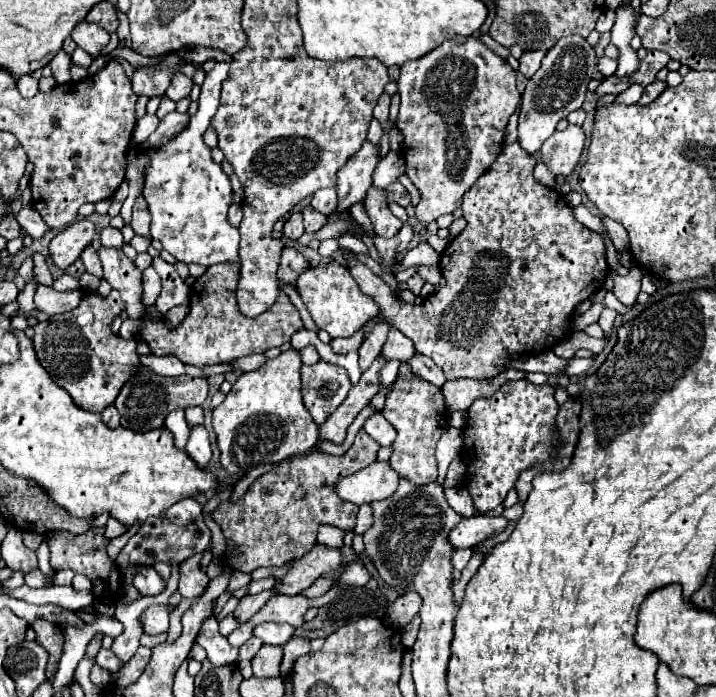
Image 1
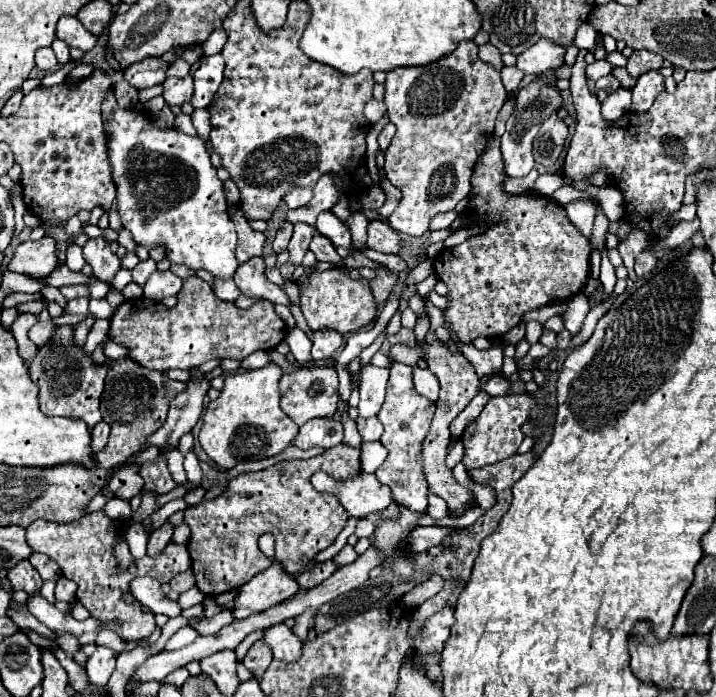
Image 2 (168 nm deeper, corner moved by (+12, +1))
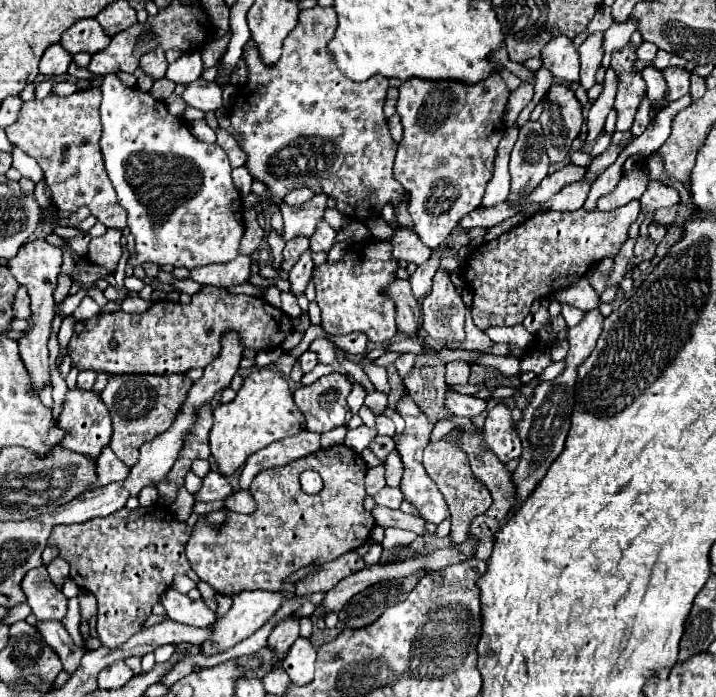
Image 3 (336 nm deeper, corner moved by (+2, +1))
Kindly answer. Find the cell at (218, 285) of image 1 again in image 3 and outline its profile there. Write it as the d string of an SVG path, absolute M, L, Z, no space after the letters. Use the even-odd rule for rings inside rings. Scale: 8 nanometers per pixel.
M202 286L190 304L158 300L142 314L118 310L82 320L74 328L68 350L80 370L90 368L108 374L184 374L190 368L206 368L216 360L226 332L236 332L244 348L260 352L282 346L288 334L294 332L294 326L280 308L270 306L262 298ZM110 340L116 340L118 346L110 348Z

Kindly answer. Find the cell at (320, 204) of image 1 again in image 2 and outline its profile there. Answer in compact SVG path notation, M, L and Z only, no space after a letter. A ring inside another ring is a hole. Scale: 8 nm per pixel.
M294 188L292 192L288 192L284 196L284 202L288 208L300 208L304 204L308 204L308 200L312 198L312 190L310 188Z

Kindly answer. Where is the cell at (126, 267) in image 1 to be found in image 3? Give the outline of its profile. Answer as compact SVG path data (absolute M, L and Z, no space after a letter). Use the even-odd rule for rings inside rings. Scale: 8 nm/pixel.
M108 228L104 236L92 238L90 250L88 250L88 262L102 268L110 268L110 272L114 272L122 256L120 238L122 238L122 232L116 228Z

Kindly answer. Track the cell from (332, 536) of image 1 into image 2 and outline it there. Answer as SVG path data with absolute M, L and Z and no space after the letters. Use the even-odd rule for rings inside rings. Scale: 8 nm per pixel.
M316 472L312 476L312 484L320 492L332 492L340 496L340 502L350 512L350 516L366 516L370 512L384 510L392 504L392 496L388 492L388 486L380 484L374 474L360 472L352 480L336 482L324 472Z

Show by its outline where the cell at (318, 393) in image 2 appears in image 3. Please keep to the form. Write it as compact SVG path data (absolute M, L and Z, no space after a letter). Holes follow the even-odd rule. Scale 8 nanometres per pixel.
M340 372L318 378L310 386L300 386L294 392L294 404L306 418L306 430L328 432L348 422L346 398L352 384Z

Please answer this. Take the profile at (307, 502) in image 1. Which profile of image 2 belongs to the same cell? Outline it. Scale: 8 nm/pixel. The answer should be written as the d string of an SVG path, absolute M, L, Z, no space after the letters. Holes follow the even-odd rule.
M338 444L306 462L278 462L260 472L238 474L230 480L228 492L184 512L184 522L190 526L188 554L200 592L218 596L238 590L274 560L282 564L284 572L298 576L318 552L336 540L346 526L348 512L334 494L312 488L310 476L318 470L324 470L334 480L354 478L360 472L360 448ZM266 532L276 538L276 554L272 560L258 548L258 538Z

